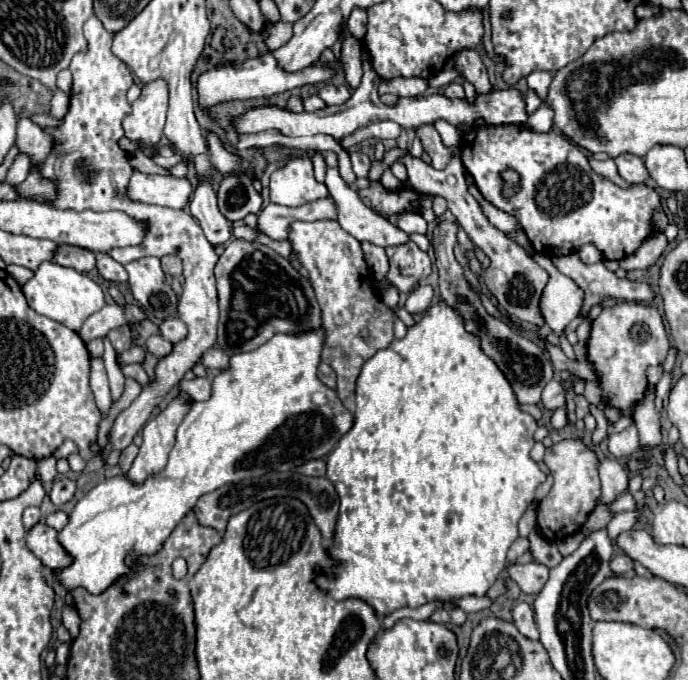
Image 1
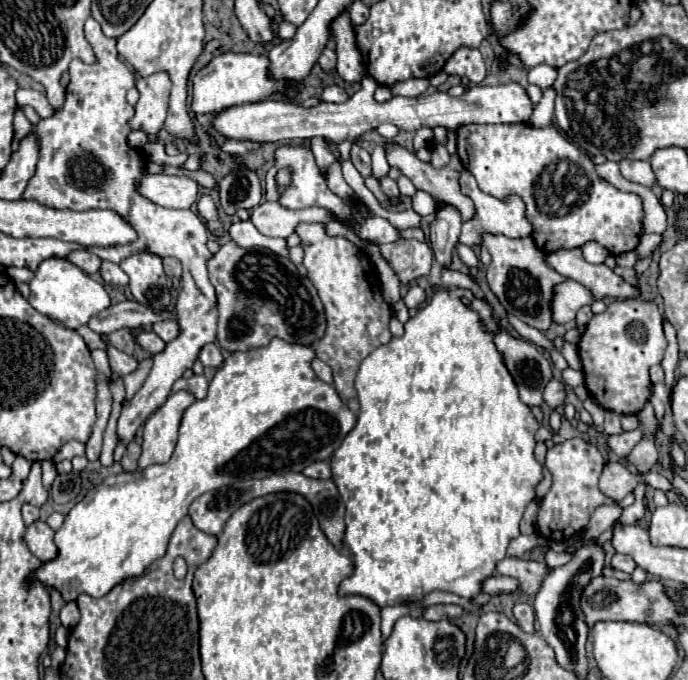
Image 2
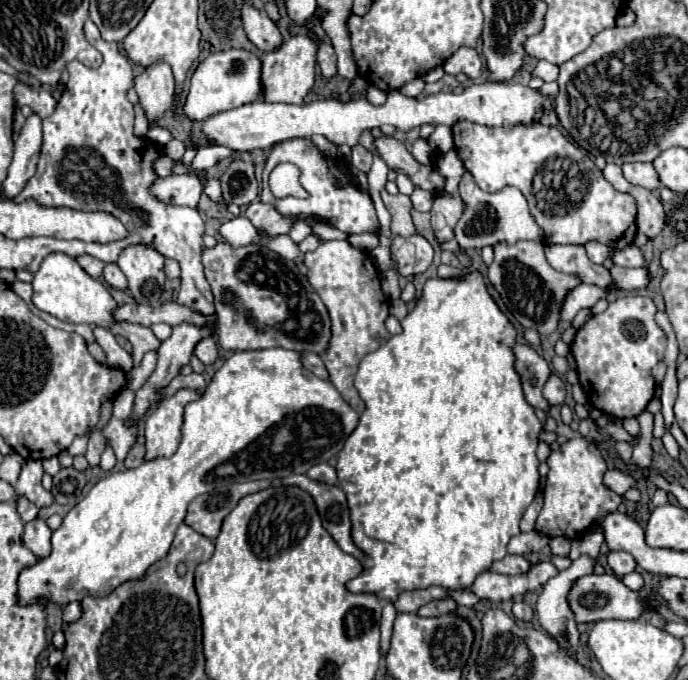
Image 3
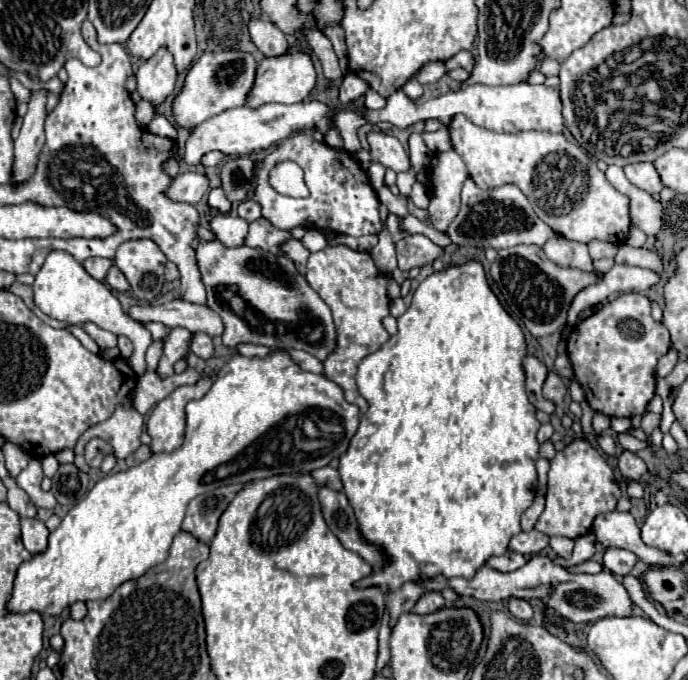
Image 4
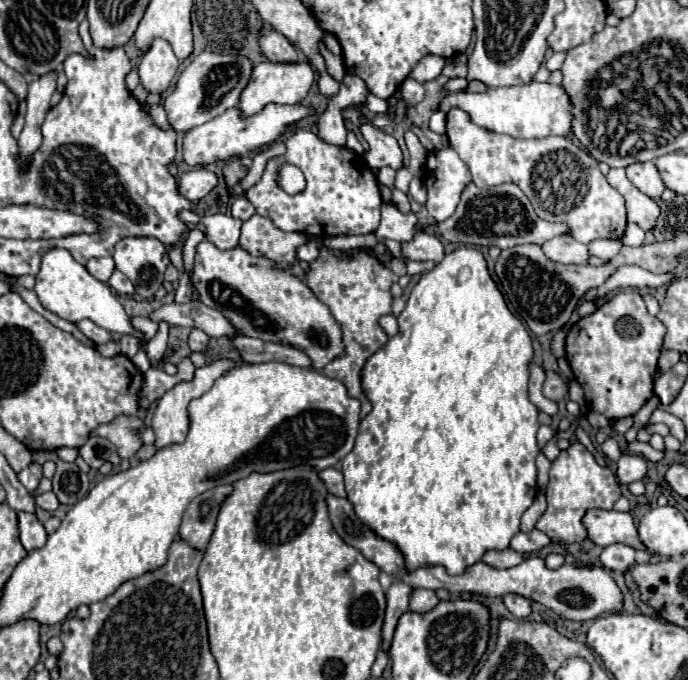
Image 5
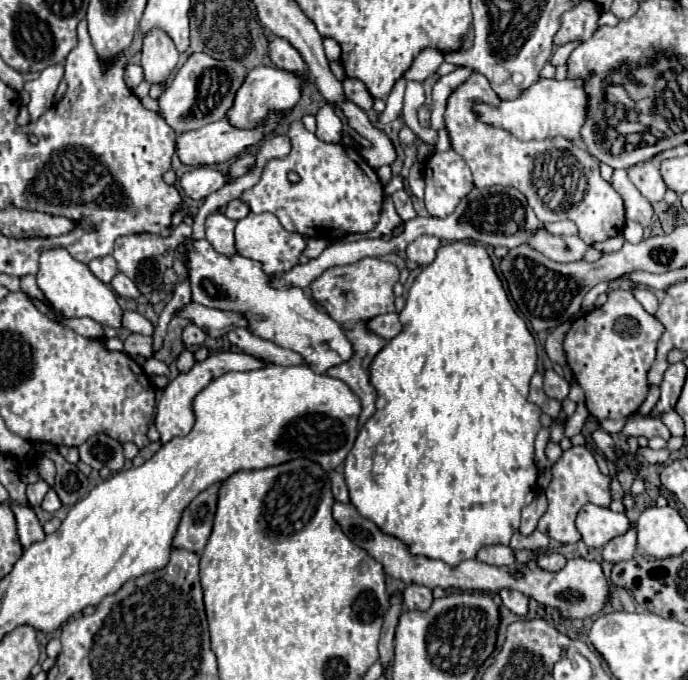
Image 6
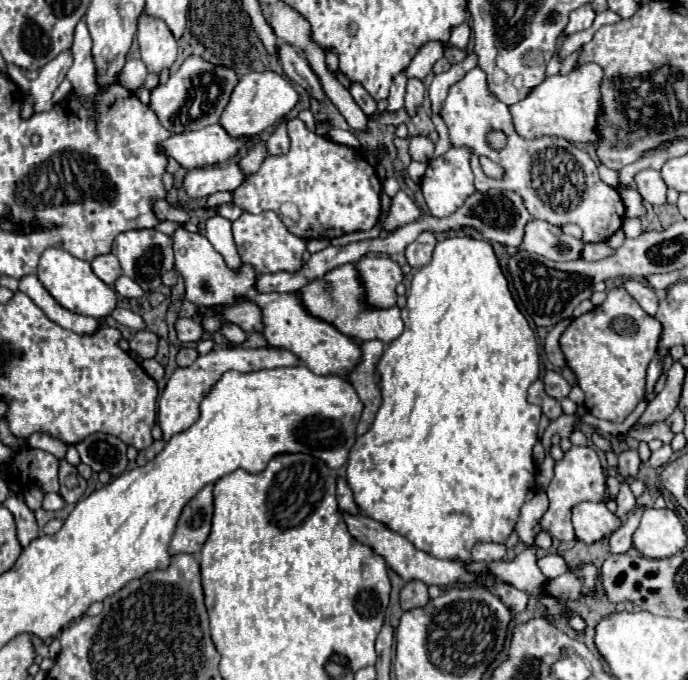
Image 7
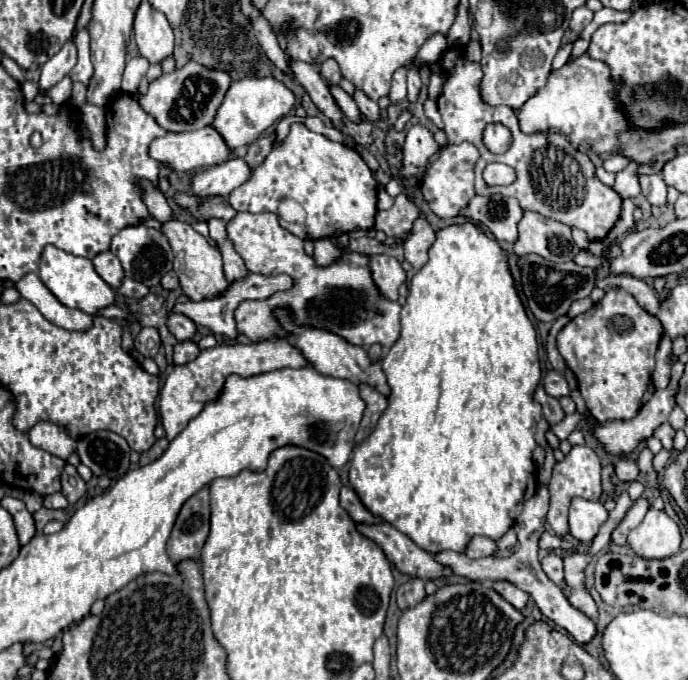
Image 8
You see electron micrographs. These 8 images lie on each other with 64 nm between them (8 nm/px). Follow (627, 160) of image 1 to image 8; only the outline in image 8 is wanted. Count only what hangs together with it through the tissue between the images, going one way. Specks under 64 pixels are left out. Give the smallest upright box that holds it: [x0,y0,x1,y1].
[638,174,666,206]

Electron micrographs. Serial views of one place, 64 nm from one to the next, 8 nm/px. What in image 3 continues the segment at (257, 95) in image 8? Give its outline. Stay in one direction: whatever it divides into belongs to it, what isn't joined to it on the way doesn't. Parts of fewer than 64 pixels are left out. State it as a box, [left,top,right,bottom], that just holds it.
[262,34,318,104]

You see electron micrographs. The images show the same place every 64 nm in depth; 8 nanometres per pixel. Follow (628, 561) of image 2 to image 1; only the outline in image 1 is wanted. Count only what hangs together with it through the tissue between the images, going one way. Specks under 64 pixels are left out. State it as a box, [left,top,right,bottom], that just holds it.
[610,554,634,576]

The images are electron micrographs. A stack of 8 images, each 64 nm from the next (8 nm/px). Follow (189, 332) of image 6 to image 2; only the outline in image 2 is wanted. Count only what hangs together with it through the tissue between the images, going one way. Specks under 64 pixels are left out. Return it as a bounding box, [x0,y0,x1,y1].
[198,344,224,368]

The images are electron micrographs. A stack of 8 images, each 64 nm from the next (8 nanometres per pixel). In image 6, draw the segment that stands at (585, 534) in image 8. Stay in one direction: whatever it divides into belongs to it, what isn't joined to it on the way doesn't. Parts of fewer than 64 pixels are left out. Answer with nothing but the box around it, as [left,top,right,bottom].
[576,504,630,548]

